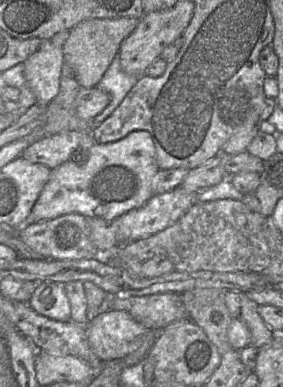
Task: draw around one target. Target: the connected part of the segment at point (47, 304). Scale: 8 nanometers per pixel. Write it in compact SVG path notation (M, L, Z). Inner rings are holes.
M42 281L27 302L37 313L60 322L71 321L71 307L65 286Z

